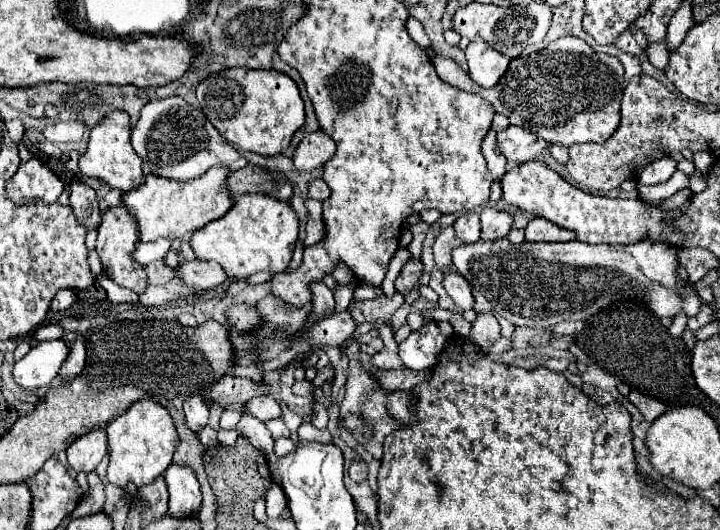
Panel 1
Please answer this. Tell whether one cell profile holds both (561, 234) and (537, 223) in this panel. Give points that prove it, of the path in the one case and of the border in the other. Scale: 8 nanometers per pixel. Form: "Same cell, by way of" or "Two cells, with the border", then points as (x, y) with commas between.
Same cell, by way of (548, 234)

